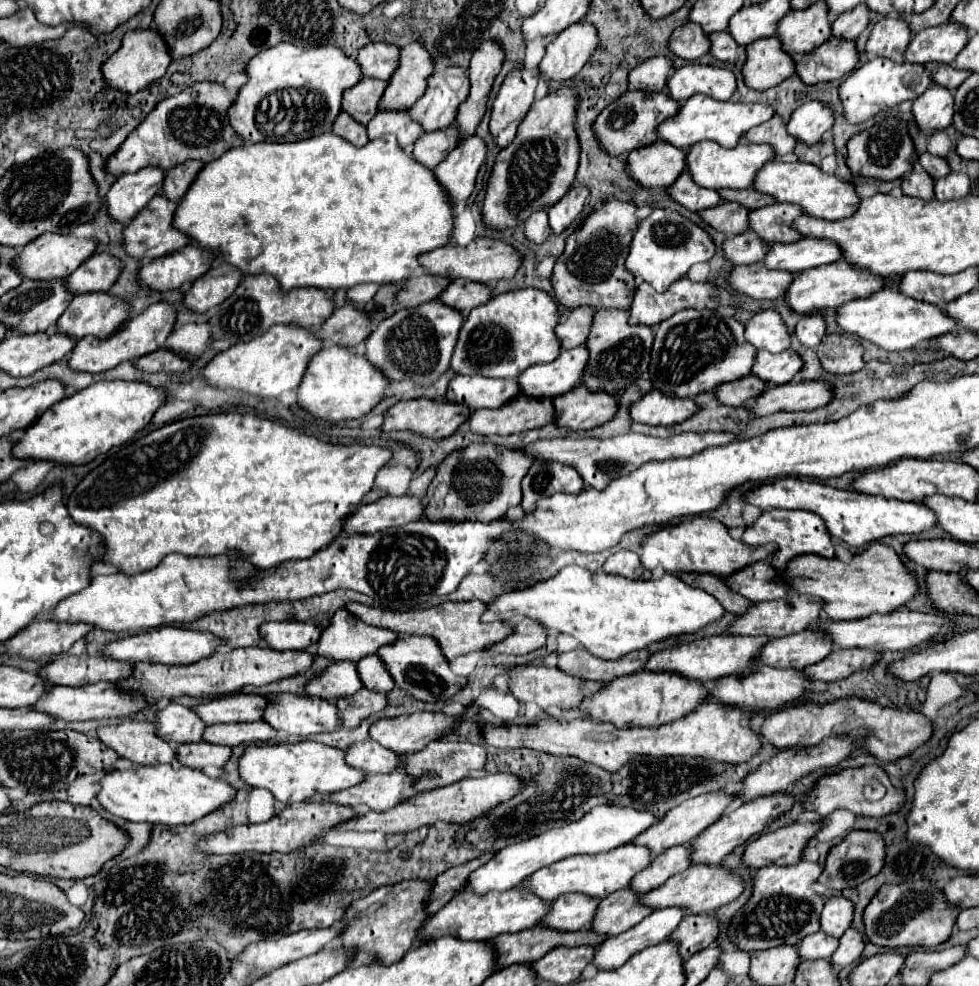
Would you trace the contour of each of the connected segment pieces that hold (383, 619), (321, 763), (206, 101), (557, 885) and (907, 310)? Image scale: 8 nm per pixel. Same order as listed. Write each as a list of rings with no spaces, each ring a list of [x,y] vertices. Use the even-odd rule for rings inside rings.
[[[447,601],[443,605],[435,605],[429,609],[417,609],[417,611],[389,611],[389,609],[375,609],[363,603],[349,603],[345,605],[345,609],[355,615],[357,619],[361,619],[367,625],[373,627],[381,627],[381,629],[389,629],[395,631],[397,635],[427,635],[433,637],[439,647],[441,653],[447,661],[453,661],[459,655],[471,653],[471,651],[483,651],[483,647],[505,639],[505,635],[509,635],[509,625],[497,621],[497,623],[481,623],[479,615],[485,609],[485,603],[481,601]]]
[[[261,743],[249,745],[239,759],[239,775],[249,787],[261,787],[285,805],[305,801],[317,793],[337,793],[349,789],[363,779],[363,773],[345,763],[345,751],[317,743]]]
[[[215,81],[195,83],[191,87],[191,93],[183,91],[179,95],[163,99],[125,139],[119,151],[109,157],[107,171],[111,175],[121,175],[135,173],[151,165],[167,171],[185,163],[187,159],[213,161],[221,157],[225,151],[243,145],[243,137],[239,137],[229,123],[229,109],[235,99],[237,89],[227,89],[225,85]]]
[[[627,843],[625,847],[617,847],[617,851],[607,851],[605,855],[573,855],[569,859],[561,859],[561,863],[553,863],[553,867],[543,867],[541,871],[529,875],[523,885],[545,901],[553,901],[563,893],[585,893],[589,897],[605,899],[613,891],[629,887],[631,879],[649,863],[651,851],[647,847]]]
[[[885,287],[865,299],[853,299],[853,301],[841,305],[841,309],[837,309],[837,313],[839,313],[837,321],[847,333],[855,335],[857,339],[871,341],[885,351],[915,349],[929,339],[949,333],[957,325],[957,321],[953,317],[945,315],[945,311],[941,307],[907,297],[893,287],[889,287],[889,289]]]

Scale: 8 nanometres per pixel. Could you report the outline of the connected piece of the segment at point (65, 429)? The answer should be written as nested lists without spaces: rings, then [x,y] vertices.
[[[101,381],[87,389],[81,389],[37,419],[29,429],[23,431],[15,445],[13,455],[19,459],[45,459],[57,463],[83,465],[91,463],[97,455],[107,453],[113,447],[127,443],[135,433],[147,427],[155,411],[167,401],[169,391],[165,387],[153,387],[143,381]]]

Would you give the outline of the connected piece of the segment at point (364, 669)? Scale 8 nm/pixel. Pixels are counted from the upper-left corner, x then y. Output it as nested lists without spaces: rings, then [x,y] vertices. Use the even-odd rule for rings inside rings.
[[[369,655],[369,657],[357,661],[357,673],[359,673],[365,689],[377,691],[377,693],[387,693],[395,687],[393,677],[389,673],[385,673],[383,667],[385,665],[377,659],[377,655],[373,655],[373,657]]]

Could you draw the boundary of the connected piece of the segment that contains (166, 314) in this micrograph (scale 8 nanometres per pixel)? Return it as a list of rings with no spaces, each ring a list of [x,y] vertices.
[[[165,301],[153,303],[143,313],[129,319],[127,325],[119,327],[111,337],[99,339],[99,337],[87,335],[87,337],[79,339],[73,349],[73,355],[69,357],[69,367],[77,369],[77,371],[87,371],[87,373],[101,373],[101,371],[117,367],[123,361],[133,361],[147,353],[153,353],[153,351],[165,347],[165,341],[171,335],[175,321],[177,321],[177,313],[169,303],[165,303]]]

